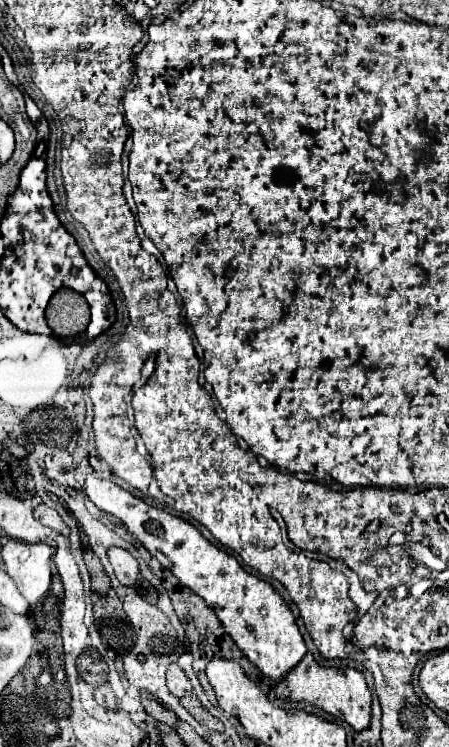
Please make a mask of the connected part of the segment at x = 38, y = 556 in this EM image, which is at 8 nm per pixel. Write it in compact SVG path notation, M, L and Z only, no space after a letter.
M7 540L1 550L7 574L29 604L43 598L51 586L51 554L47 544L21 544L17 540Z

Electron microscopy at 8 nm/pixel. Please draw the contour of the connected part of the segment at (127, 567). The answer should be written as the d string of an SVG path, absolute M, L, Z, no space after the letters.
M111 548L107 554L109 554L109 562L115 570L117 580L123 586L135 586L139 582L139 576L141 576L137 560L127 550L121 550L121 548Z

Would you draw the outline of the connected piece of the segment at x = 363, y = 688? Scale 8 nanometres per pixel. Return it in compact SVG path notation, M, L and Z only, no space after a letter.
M307 652L303 656L303 660L289 674L285 674L283 680L277 682L275 692L277 692L277 698L283 698L283 700L289 698L293 702L315 704L315 706L323 708L325 712L329 712L331 716L345 720L355 730L367 728L369 720L371 720L371 692L367 688L367 680L365 680L363 672L349 668L349 666L347 668L319 666L311 652Z

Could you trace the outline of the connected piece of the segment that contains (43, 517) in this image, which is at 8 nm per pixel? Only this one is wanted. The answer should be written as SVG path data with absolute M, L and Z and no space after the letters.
M39 504L39 506L33 510L33 516L35 516L41 524L53 528L55 532L59 532L59 534L63 534L63 536L69 536L69 526L63 524L63 520L61 520L61 516L57 514L57 510L53 510L53 508L45 506L45 504Z

